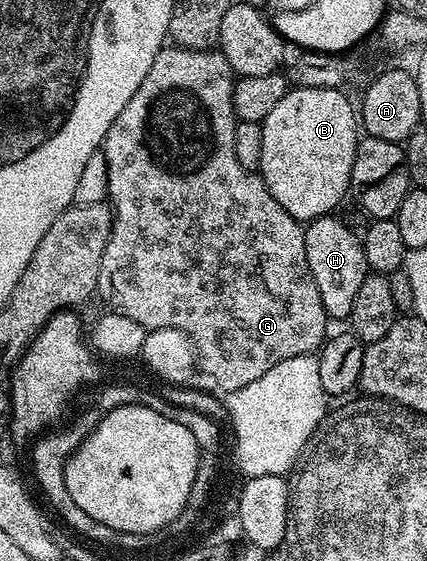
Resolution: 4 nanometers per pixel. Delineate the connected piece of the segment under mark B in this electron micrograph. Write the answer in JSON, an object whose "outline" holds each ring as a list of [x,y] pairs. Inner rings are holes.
{"outline":[[[293,87],[275,103],[271,115],[261,122],[263,131],[263,159],[259,170],[267,191],[275,195],[275,203],[287,211],[296,221],[308,223],[316,217],[327,217],[349,193],[351,167],[355,163],[355,151],[359,140],[359,117],[355,105],[338,89],[319,87]]]}

